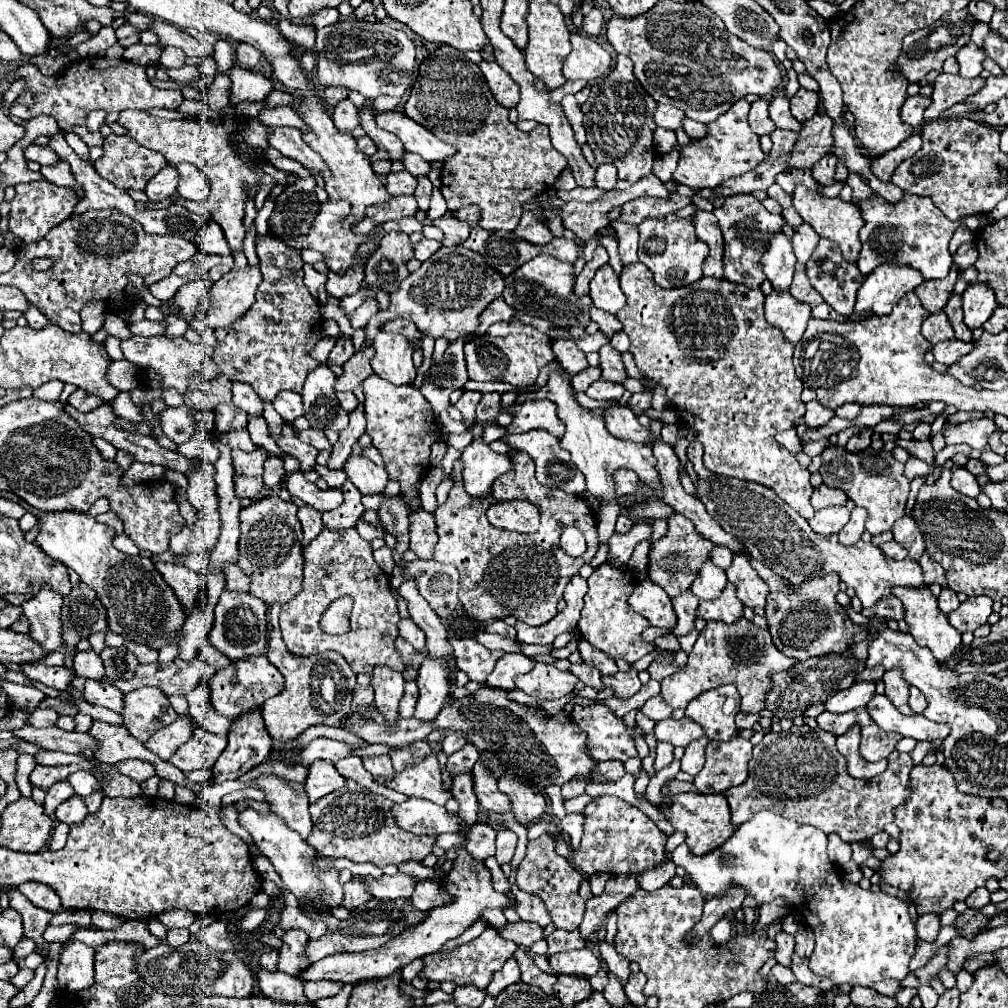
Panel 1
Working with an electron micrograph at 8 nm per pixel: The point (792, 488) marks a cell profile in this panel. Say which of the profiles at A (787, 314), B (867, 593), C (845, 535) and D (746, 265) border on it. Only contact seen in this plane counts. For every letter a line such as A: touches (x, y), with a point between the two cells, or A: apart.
A: touches (774, 324)
B: touches (768, 488)
C: apart
D: touches (741, 283)

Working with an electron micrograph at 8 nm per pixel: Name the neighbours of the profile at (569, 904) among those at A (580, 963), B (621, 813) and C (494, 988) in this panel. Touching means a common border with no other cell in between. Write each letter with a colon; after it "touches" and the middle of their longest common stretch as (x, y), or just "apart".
A: apart
B: touches (576, 868)
C: apart

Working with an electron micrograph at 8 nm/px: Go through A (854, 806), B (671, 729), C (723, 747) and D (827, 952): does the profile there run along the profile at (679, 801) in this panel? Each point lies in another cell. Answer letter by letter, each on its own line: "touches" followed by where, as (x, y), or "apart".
A: touches (729, 810)
B: apart
C: touches (710, 793)
D: touches (712, 849)

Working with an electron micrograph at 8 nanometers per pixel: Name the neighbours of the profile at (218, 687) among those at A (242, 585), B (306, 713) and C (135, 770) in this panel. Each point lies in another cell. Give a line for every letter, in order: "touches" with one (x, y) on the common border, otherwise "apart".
A: apart
B: touches (280, 674)
C: apart

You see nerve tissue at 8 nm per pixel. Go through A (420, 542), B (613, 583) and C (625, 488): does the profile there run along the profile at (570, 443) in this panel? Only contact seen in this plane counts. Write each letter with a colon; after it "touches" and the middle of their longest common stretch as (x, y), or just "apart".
A: apart
B: apart
C: touches (614, 479)

